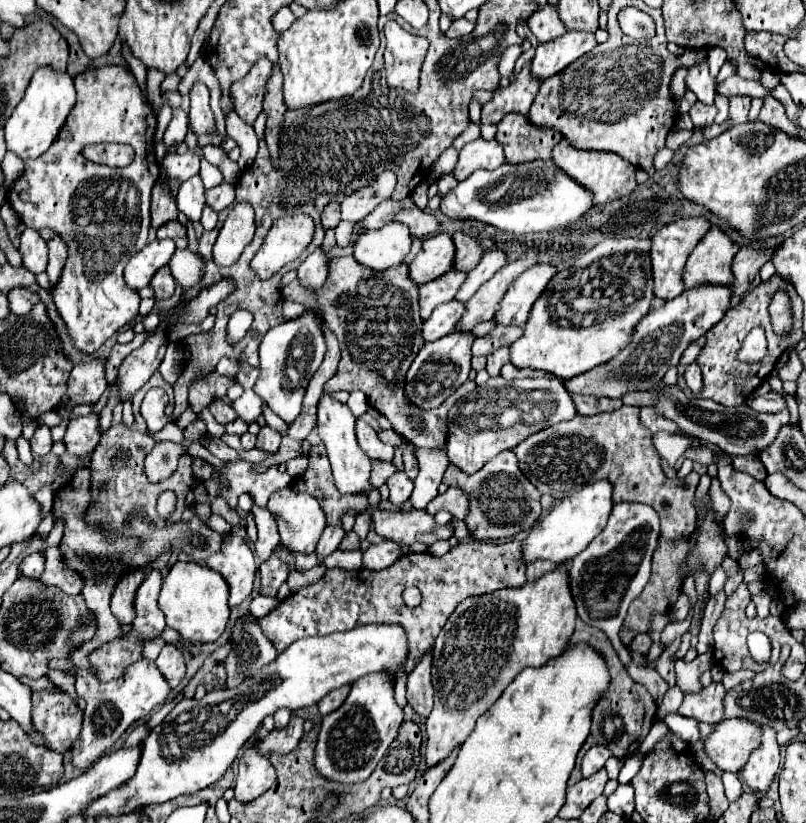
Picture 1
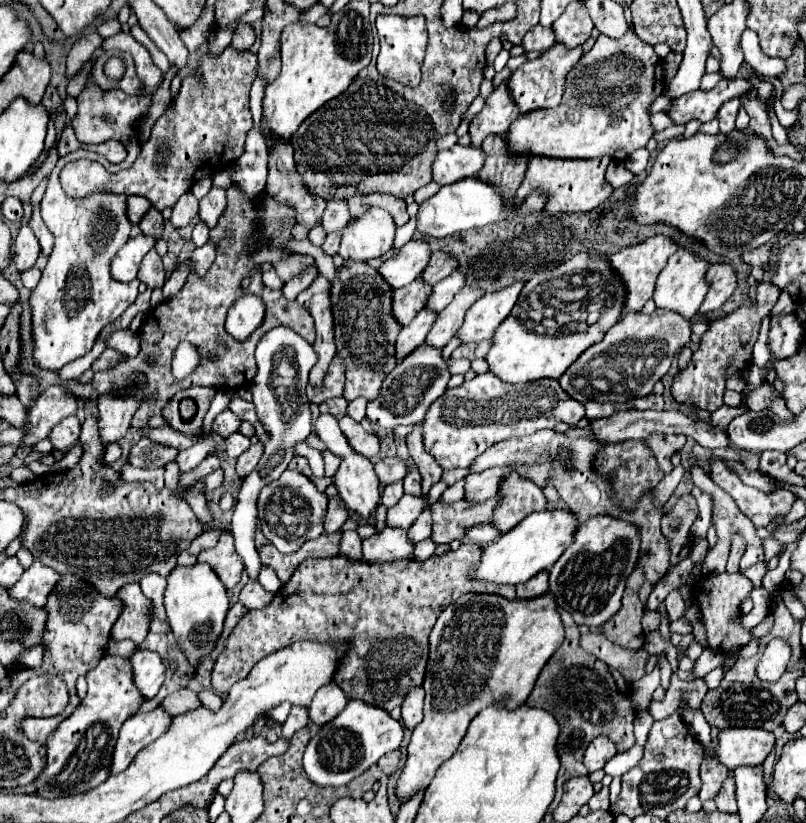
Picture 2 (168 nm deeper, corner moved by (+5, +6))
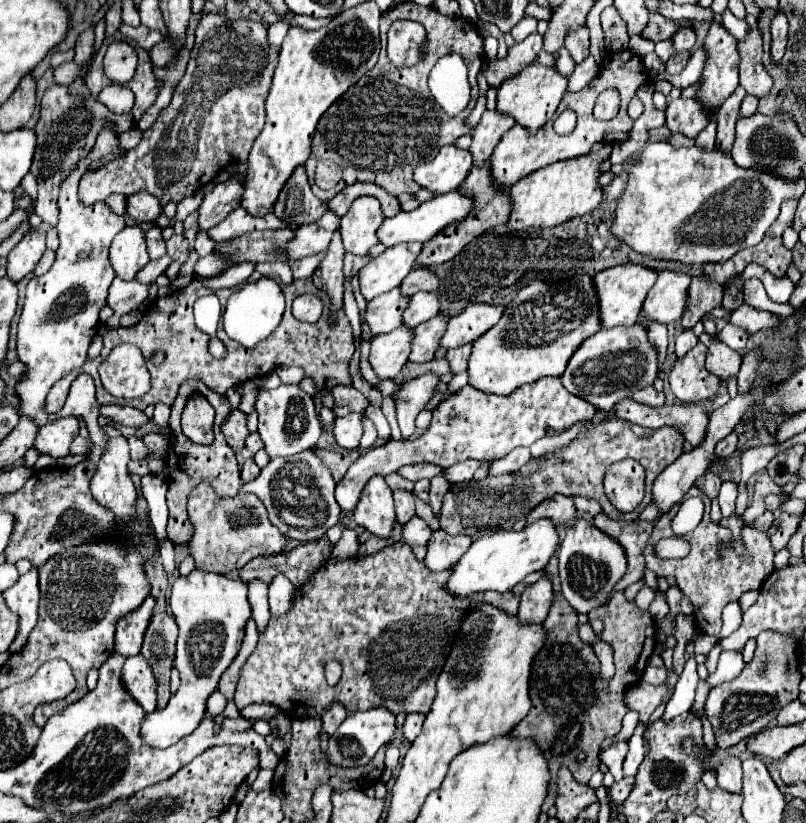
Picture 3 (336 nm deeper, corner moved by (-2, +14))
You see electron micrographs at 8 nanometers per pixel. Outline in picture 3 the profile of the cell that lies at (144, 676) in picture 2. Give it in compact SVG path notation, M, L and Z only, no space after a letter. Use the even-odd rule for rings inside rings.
M141 654L131 656L125 660L123 670L121 670L121 680L123 686L127 688L127 692L131 694L131 698L145 710L145 712L153 712L155 710L155 700L157 700L157 692L155 692L155 676L149 668L149 664L143 660Z

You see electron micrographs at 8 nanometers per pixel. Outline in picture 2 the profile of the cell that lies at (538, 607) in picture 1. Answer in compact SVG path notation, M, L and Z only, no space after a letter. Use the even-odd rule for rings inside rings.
M464 594L454 604L450 604L438 618L430 634L430 654L424 676L426 704L424 720L414 728L412 740L408 744L408 760L398 778L396 794L400 800L408 800L418 790L426 788L436 770L444 760L448 760L460 740L464 738L470 720L496 700L506 700L508 708L516 708L530 696L538 674L550 656L564 642L564 624L558 614L556 600L548 596L536 596L536 600L508 600L496 594Z

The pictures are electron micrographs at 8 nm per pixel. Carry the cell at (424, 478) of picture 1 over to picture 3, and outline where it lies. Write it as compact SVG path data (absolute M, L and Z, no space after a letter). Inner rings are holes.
M435 530L431 542L427 544L427 556L425 556L425 566L433 572L447 570L451 564L455 564L463 552L471 546L473 538L466 535L449 536L443 530Z

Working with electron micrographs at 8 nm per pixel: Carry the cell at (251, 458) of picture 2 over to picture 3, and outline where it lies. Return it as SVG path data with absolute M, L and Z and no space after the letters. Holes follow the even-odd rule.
M249 458L249 460L245 460L243 462L243 466L241 466L241 480L243 482L251 482L251 480L255 480L255 476L259 476L259 468L257 468L257 464L253 462L253 458Z

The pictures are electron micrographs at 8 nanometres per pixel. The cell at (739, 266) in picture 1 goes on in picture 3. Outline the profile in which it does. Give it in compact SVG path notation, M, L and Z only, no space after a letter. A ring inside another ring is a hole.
M697 276L691 280L687 288L687 312L681 316L681 328L691 330L701 318L705 318L713 308L721 306L723 286L709 282L705 276Z

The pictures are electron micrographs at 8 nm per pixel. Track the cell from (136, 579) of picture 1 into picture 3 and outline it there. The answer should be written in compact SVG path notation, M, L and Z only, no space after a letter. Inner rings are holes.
M149 596L135 612L129 612L127 616L119 620L117 632L115 632L115 652L117 654L129 658L141 650L143 634L153 616L153 606L155 606L155 600Z

